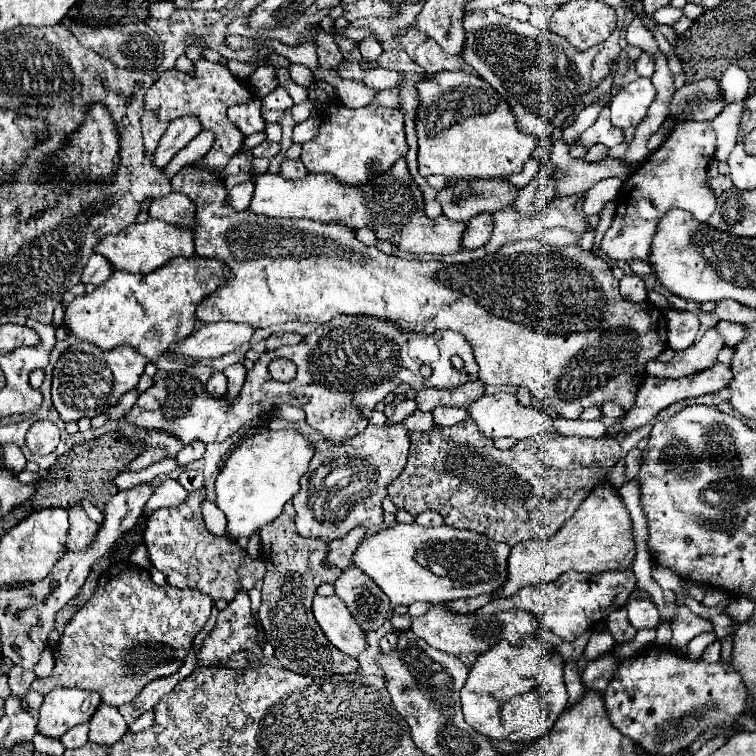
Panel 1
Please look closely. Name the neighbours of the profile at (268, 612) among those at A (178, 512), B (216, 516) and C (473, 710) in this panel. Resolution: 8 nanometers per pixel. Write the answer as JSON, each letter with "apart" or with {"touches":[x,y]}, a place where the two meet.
{"A":{"touches":[265,567]},"B":"apart","C":"apart"}

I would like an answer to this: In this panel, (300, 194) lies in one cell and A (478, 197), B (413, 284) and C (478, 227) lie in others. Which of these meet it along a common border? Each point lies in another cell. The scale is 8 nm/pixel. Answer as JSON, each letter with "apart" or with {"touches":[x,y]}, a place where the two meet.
{"A":{"touches":[454,220]},"B":{"touches":[298,218]},"C":{"touches":[463,235]}}

